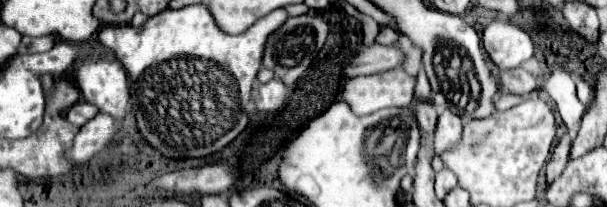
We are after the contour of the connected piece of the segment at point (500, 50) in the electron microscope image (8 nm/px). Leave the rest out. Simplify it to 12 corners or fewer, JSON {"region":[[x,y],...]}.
{"region":[[492,21],[482,43],[500,71],[534,55],[530,35]]}

